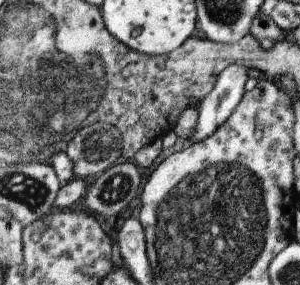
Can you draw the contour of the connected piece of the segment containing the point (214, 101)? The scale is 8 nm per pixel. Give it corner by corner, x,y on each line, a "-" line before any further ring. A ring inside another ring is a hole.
236,62
218,75
214,90
199,107
198,125
186,144
207,139
237,109
249,80
247,69

